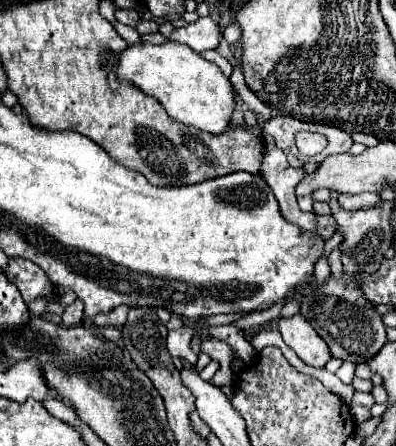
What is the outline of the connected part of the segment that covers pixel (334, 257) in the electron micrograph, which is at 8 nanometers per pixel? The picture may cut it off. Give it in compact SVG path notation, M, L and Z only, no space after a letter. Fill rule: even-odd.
M335 247L329 255L329 267L331 267L331 275L333 277L343 277L345 271L343 271L343 265L341 265L341 249Z

